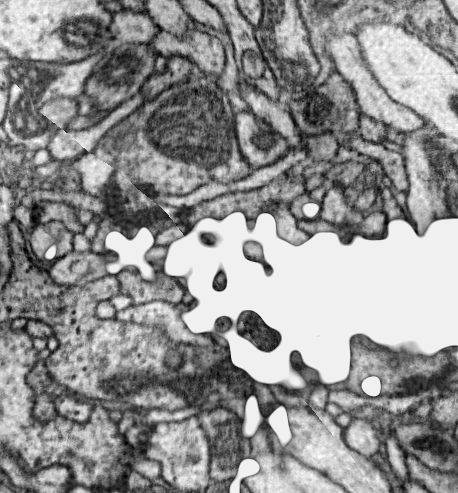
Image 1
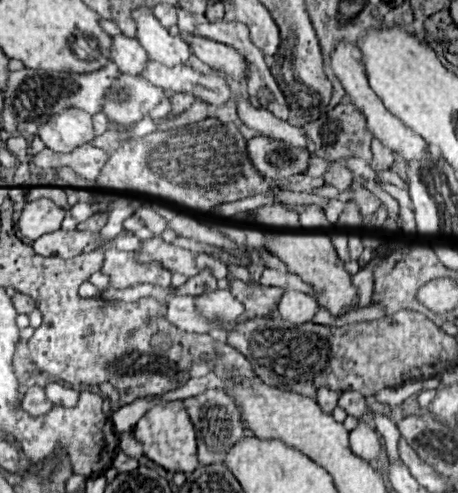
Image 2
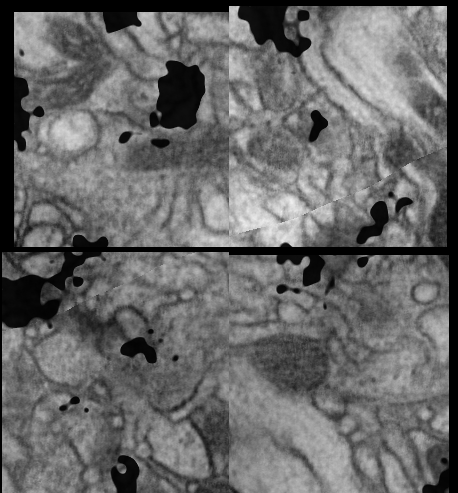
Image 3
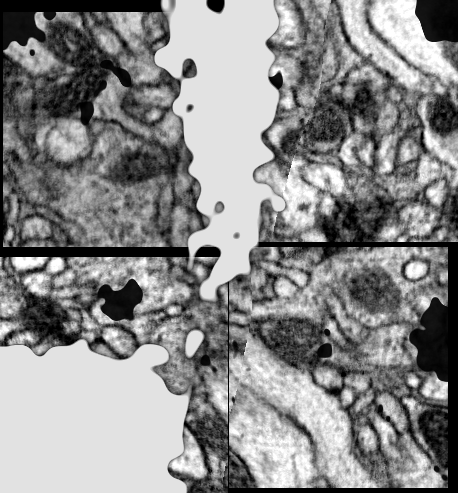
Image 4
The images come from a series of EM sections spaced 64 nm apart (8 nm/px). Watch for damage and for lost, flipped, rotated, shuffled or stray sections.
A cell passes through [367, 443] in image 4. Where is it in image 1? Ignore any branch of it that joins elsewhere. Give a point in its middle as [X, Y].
[362, 438]

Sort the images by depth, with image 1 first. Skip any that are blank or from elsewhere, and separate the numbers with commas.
1, 2, 3, 4

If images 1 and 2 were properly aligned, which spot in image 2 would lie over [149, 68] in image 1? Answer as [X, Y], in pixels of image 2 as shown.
[150, 105]

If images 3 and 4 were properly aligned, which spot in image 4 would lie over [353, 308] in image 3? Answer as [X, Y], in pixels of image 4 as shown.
[345, 286]

